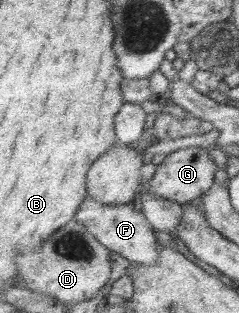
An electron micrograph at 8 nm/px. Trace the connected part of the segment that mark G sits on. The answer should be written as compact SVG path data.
M191 147L181 149L168 155L163 163L157 165L156 174L153 179L146 185L146 192L150 196L162 197L179 205L193 204L199 202L215 184L215 171L217 165L211 158L209 148Z

